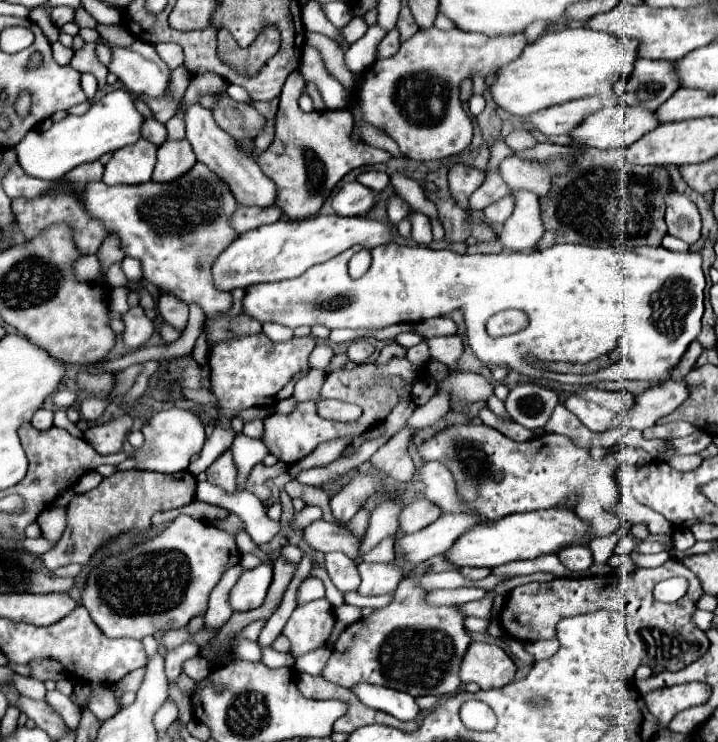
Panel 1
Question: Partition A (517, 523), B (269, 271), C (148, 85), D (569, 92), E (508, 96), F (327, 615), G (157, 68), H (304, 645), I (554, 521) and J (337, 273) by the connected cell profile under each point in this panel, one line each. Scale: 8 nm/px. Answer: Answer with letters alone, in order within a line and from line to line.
A I
B
C G
D E
F H
J

